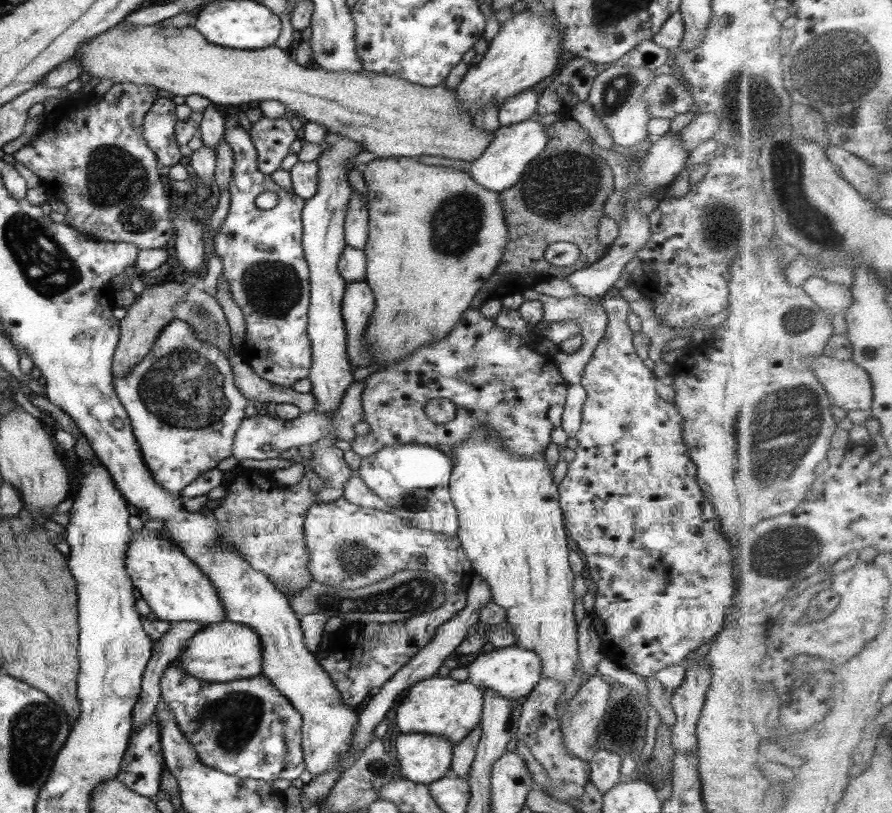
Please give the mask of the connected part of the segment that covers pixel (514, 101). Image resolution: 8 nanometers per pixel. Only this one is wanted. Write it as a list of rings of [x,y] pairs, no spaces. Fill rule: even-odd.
[[[526,90],[522,94],[512,96],[498,108],[498,118],[501,126],[520,124],[536,116],[538,109],[538,91]]]

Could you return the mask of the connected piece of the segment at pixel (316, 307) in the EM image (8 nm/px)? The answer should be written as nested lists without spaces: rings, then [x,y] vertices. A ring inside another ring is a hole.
[[[327,132],[328,148],[322,151],[315,161],[318,164],[318,190],[302,208],[303,237],[302,246],[304,258],[309,268],[309,307],[307,333],[311,340],[312,364],[307,376],[312,383],[312,393],[317,400],[316,412],[323,415],[333,415],[346,389],[355,380],[354,366],[350,364],[346,355],[346,329],[341,315],[342,299],[347,285],[340,276],[337,266],[342,251],[347,247],[345,241],[344,220],[346,207],[353,195],[353,188],[348,181],[347,167],[349,160],[363,152],[358,142],[348,140],[346,136],[338,136],[334,132]]]

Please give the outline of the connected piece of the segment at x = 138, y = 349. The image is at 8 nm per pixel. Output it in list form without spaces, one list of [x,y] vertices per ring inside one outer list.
[[[165,281],[145,287],[139,297],[137,297],[134,303],[128,308],[125,317],[119,320],[120,336],[118,344],[116,344],[116,349],[114,350],[114,355],[112,356],[112,372],[114,377],[123,377],[128,375],[132,368],[137,364],[140,364],[140,362],[144,360],[144,357],[148,355],[149,350],[154,347],[154,343],[158,338],[160,331],[166,325],[176,322],[173,306],[177,304],[179,300],[185,298],[188,287],[190,286],[176,281]]]

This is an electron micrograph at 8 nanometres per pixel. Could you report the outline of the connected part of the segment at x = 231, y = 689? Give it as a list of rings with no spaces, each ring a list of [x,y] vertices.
[[[174,659],[160,677],[161,701],[172,711],[178,728],[194,747],[202,764],[239,779],[272,782],[277,778],[296,780],[305,770],[302,750],[302,715],[263,675],[238,679],[231,684],[208,683],[189,675]]]

